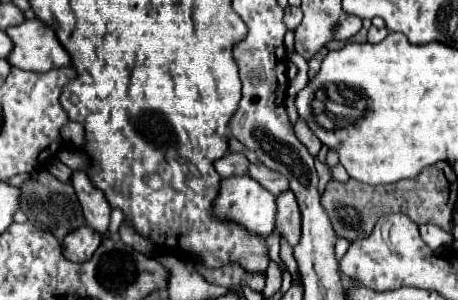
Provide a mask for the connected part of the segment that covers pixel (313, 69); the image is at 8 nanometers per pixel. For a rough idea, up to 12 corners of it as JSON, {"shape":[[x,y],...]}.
{"shape":[[322,48],[322,52],[308,62],[308,78],[314,80],[318,74],[322,60],[328,54],[328,48]]}

